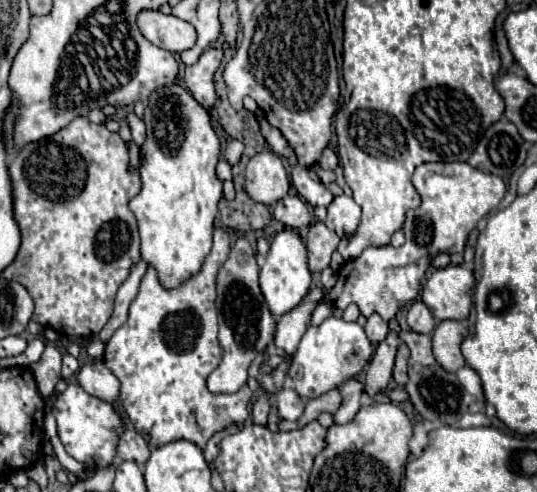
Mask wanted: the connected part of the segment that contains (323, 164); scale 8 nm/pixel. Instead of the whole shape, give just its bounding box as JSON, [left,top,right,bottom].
[318,148,338,170]

